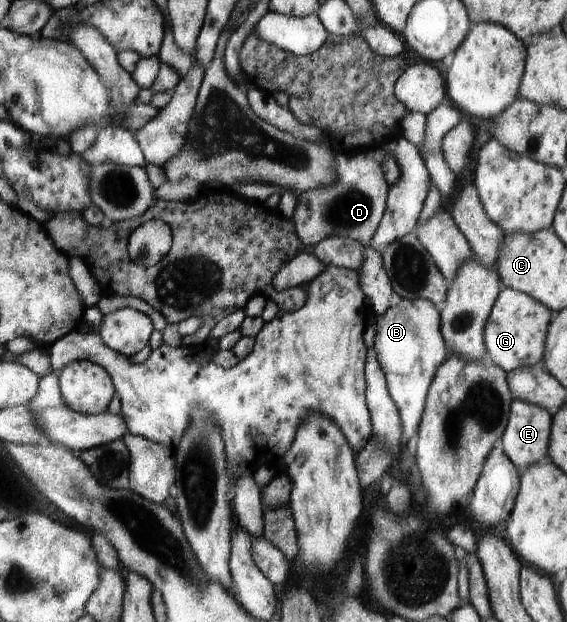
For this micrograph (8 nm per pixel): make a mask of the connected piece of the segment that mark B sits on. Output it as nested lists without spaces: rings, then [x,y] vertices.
[[[402,298],[397,305],[390,306],[375,322],[373,347],[386,377],[391,400],[399,413],[402,446],[407,445],[419,430],[432,378],[440,364],[449,356],[441,333],[439,311],[437,306],[424,298],[416,300]]]

